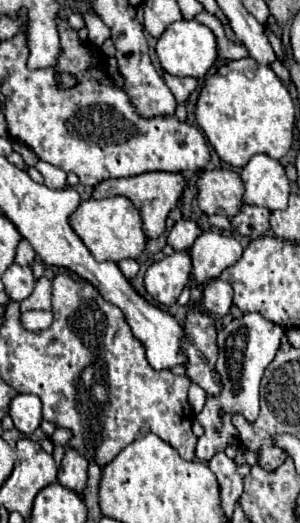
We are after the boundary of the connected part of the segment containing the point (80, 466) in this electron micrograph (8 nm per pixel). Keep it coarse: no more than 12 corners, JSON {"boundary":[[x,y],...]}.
{"boundary":[[68,448],[58,482],[76,494],[86,486],[88,460]]}

